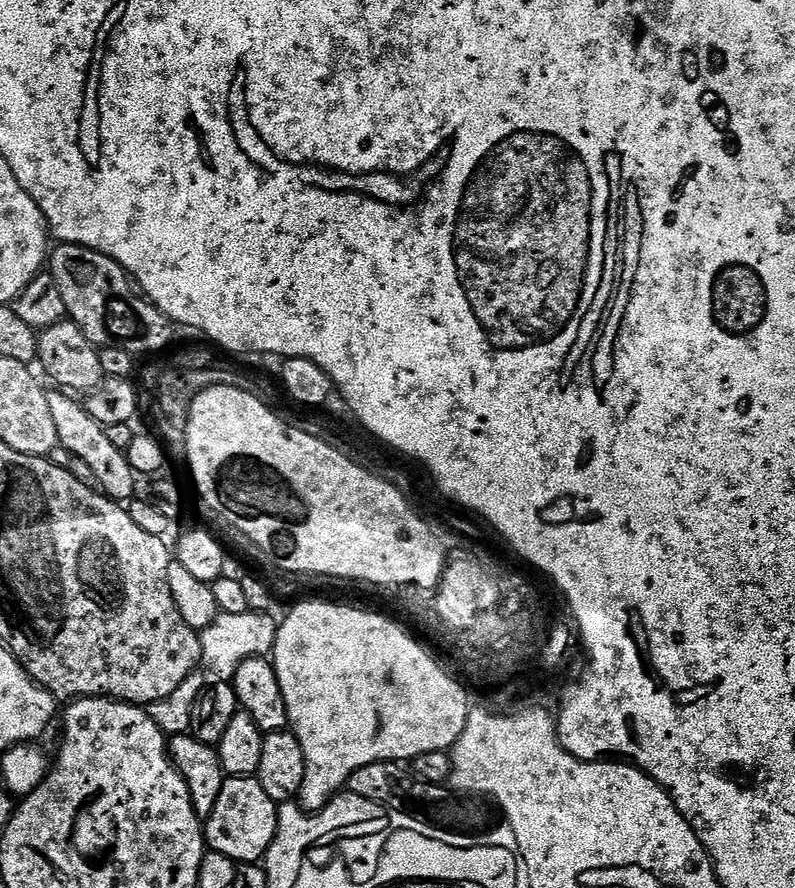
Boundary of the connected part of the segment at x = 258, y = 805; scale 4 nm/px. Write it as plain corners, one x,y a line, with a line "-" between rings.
238,776
224,781
224,789
214,806
212,815
206,820
206,844
218,854
235,860
240,866
256,866
267,857
276,831
280,826
280,813
277,801
262,790
259,779

